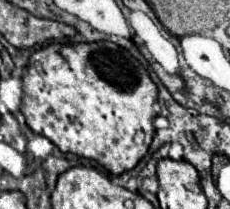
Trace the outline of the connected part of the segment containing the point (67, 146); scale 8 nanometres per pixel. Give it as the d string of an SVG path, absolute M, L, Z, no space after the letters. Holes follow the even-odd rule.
M110 41L88 45L88 71L74 71L60 53L58 43L50 43L30 55L22 77L22 107L28 127L48 137L62 153L74 153L98 161L112 175L120 175L138 165L146 155L154 133L154 99L158 89L148 71L122 47ZM144 133L144 143L134 143L134 135Z

